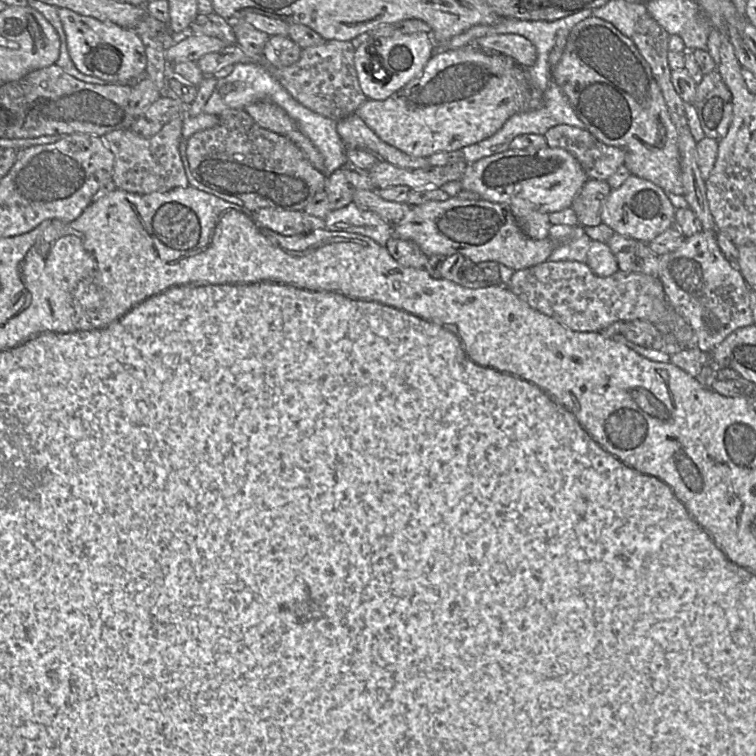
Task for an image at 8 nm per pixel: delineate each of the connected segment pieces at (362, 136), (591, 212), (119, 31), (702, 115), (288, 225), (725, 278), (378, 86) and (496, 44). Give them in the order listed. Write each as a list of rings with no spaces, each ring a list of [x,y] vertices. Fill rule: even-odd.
[[[355,113],[341,119],[336,131],[348,149],[361,149],[377,155],[400,168],[417,169],[430,166],[427,158],[410,156],[383,142]]]
[[[588,179],[570,206],[583,227],[600,225],[600,209],[604,199],[612,191],[607,181]]]
[[[67,8],[58,9],[58,16],[65,32],[68,54],[81,73],[106,80],[110,84],[130,86],[132,80],[145,76],[145,47],[134,30],[83,16]]]
[[[721,81],[705,98],[695,104],[705,137],[720,141],[726,136],[733,112],[732,95]]]
[[[261,208],[254,212],[256,220],[264,227],[283,236],[305,236],[319,229],[325,229],[325,221],[308,215],[305,211],[286,211]]]
[[[715,229],[700,230],[685,237],[682,244],[674,251],[659,256],[659,274],[664,293],[669,303],[685,319],[696,337],[695,347],[711,355],[713,350],[735,330],[754,324],[750,308],[750,287],[745,282],[739,269],[731,264],[717,244]]]
[[[419,32],[392,37],[370,37],[355,49],[354,55],[355,68],[362,92],[369,100],[386,100],[420,74],[433,54],[434,41],[430,33]],[[381,67],[387,73],[387,79],[383,81],[372,76],[372,71],[379,70]]]
[[[492,34],[480,37],[474,44],[494,54],[512,58],[521,67],[530,68],[537,60],[536,47],[518,34]]]

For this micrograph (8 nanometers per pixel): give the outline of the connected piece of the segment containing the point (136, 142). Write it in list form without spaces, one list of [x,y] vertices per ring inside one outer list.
[[[176,116],[152,137],[137,136],[130,129],[120,129],[100,136],[114,156],[112,182],[117,188],[139,194],[188,187],[185,166],[180,153],[184,116]]]

